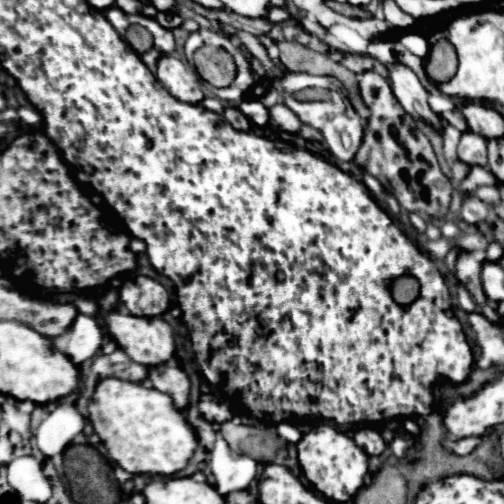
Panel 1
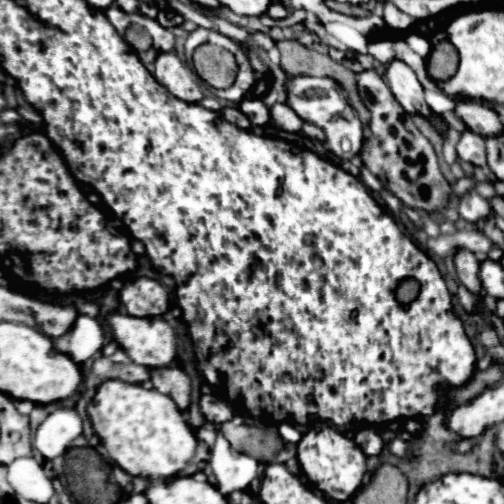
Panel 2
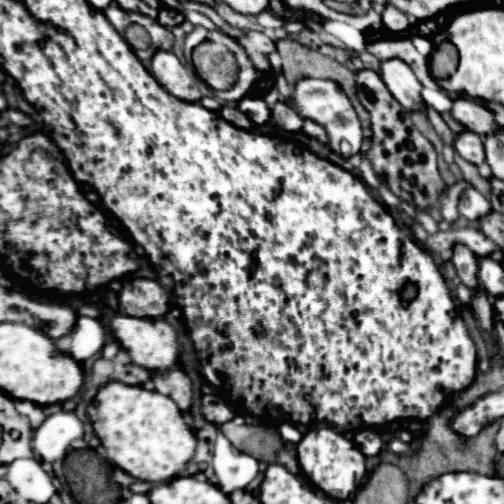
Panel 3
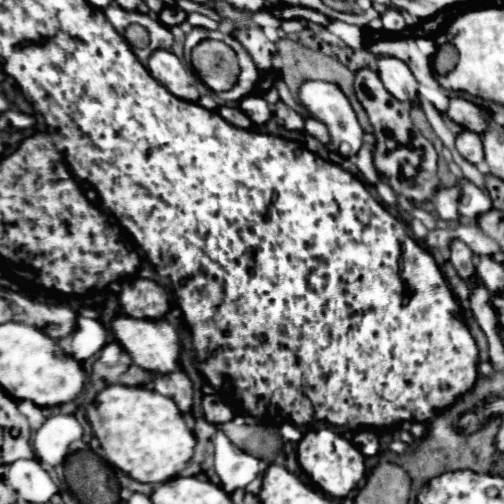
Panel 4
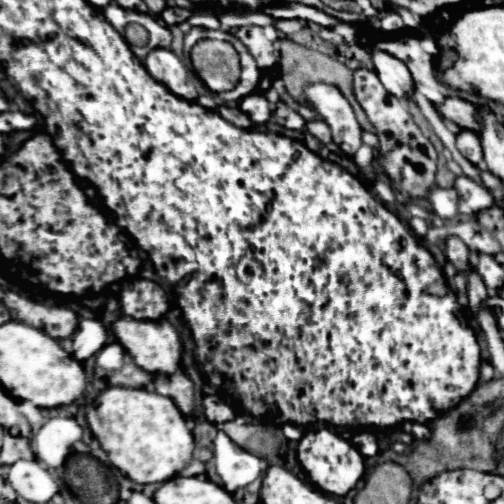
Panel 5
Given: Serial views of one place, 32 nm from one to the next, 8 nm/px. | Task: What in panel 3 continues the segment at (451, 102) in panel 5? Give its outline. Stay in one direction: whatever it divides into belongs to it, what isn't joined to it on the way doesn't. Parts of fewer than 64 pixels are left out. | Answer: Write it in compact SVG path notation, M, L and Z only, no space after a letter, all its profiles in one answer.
M456 98L450 114L464 128L468 128L480 136L492 132L498 126L494 120L494 114L488 108L484 108L482 104L474 102L474 100L468 100L468 98Z

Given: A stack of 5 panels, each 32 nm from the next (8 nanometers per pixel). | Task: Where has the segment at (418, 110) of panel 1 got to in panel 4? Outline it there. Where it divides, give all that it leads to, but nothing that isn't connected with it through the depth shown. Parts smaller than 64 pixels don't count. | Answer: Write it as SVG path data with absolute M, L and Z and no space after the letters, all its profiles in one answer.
M378 56L378 76L386 90L398 98L400 102L414 104L416 102L416 92L418 92L418 82L412 76L410 68L392 56Z

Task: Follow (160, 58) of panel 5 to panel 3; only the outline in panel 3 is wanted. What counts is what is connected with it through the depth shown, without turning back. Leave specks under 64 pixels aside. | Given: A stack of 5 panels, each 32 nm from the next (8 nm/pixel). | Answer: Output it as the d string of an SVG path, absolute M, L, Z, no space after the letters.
M156 52L150 60L150 66L152 76L176 98L186 102L198 102L202 98L196 72L186 68L172 52Z

